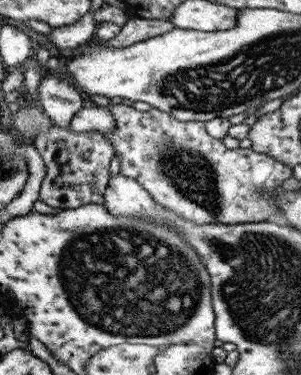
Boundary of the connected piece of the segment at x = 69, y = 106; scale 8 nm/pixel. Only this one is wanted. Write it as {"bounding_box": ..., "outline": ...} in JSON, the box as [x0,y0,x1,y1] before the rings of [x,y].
{"bounding_box":[37,76,83,131],"outline":[[[45,76],[39,80],[37,95],[38,103],[53,125],[71,131],[71,118],[83,105],[79,92],[67,80]]]}

